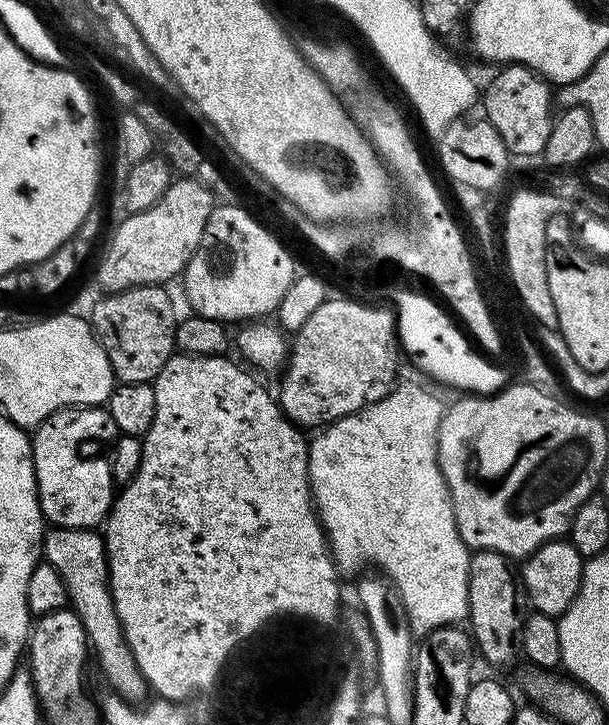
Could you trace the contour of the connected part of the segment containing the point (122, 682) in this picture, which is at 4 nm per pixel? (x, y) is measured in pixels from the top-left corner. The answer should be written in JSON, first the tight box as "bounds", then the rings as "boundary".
{"bounds":[42,527,150,703],"boundary":[[[49,527],[44,534],[42,556],[62,578],[70,607],[78,614],[78,618],[82,618],[91,651],[95,661],[97,658],[100,662],[100,668],[112,686],[111,691],[128,703],[145,701],[150,689],[134,662],[134,654],[126,642],[124,631],[118,622],[118,614],[114,610],[112,592],[108,589],[108,559],[103,535],[90,528]]]}

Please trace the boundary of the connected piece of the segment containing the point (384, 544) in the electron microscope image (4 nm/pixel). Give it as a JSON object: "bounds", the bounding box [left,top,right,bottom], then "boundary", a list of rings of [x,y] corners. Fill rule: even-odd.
{"bounds":[308,384,470,634],"boundary":[[[404,384],[393,387],[388,395],[378,402],[367,404],[360,411],[341,416],[340,419],[327,425],[319,434],[311,437],[308,445],[308,481],[312,487],[312,498],[316,506],[316,515],[320,518],[320,525],[324,528],[324,535],[328,538],[328,547],[332,550],[332,559],[336,561],[336,567],[341,573],[363,573],[367,564],[373,564],[390,581],[408,615],[408,625],[413,633],[427,634],[436,628],[456,626],[463,621],[468,614],[468,558],[470,549],[462,542],[458,534],[458,526],[454,522],[454,510],[452,499],[448,493],[448,487],[444,481],[444,475],[440,469],[440,459],[436,453],[436,436],[440,432],[440,419],[444,417],[445,405],[440,405],[440,400],[432,392],[419,388],[416,384]]]}

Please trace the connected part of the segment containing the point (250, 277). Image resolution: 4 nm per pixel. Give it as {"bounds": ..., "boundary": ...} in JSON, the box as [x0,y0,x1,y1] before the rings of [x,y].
{"bounds":[184,202,298,322],"boundary":[[[224,202],[213,207],[210,218],[206,222],[206,230],[202,234],[202,242],[198,242],[198,250],[190,258],[184,268],[184,296],[193,313],[197,316],[214,318],[221,322],[240,320],[252,322],[257,318],[264,318],[267,314],[275,313],[276,307],[282,302],[286,290],[295,282],[298,275],[296,264],[292,256],[280,245],[280,240],[272,232],[267,232],[250,213],[239,208],[235,202]]]}

